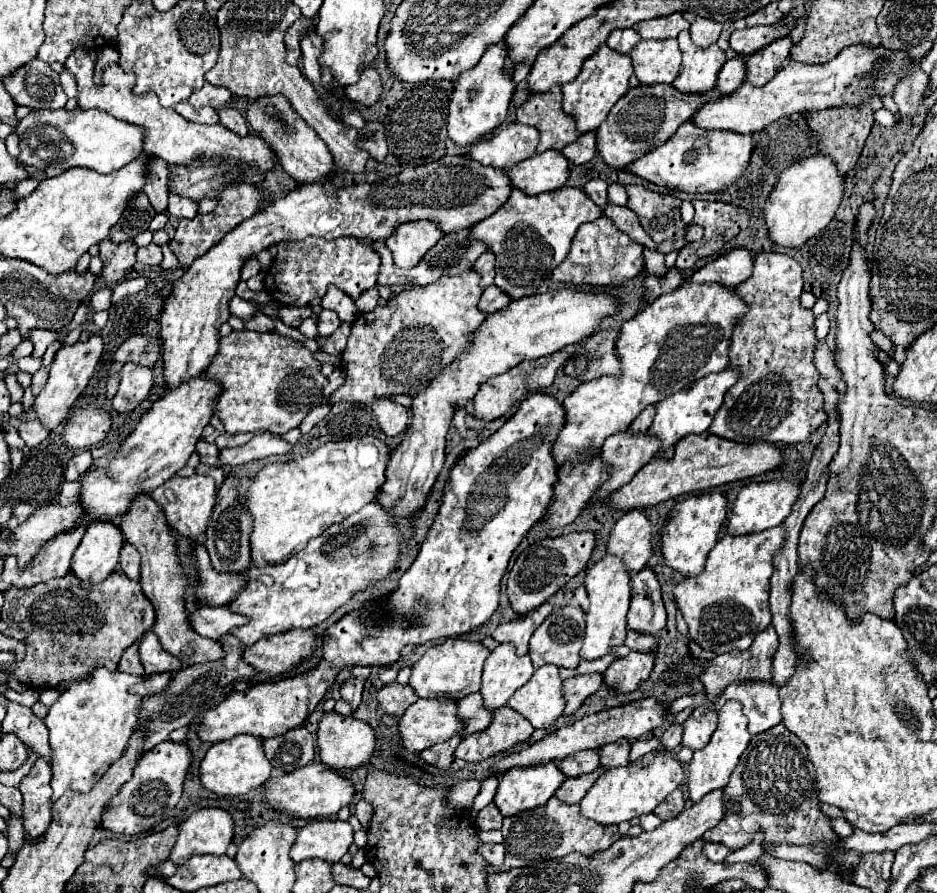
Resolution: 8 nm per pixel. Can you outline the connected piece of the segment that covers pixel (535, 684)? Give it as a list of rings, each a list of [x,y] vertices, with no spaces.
[[[552,664],[538,668],[532,680],[518,688],[506,704],[520,712],[534,728],[550,728],[564,710],[562,678],[558,668]]]

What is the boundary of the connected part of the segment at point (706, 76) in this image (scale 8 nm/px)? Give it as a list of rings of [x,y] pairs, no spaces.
[[[686,30],[678,36],[678,44],[682,50],[682,68],[672,86],[686,94],[710,92],[716,86],[718,72],[726,62],[724,50],[720,50],[716,44],[708,48],[696,46]]]

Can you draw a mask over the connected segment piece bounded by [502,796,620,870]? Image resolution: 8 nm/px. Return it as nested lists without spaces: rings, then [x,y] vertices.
[[[552,796],[546,806],[504,818],[502,836],[506,846],[504,870],[508,870],[516,866],[532,866],[548,858],[560,858],[570,852],[592,856],[600,850],[606,850],[610,844],[614,844],[620,838],[620,832],[618,826],[602,826],[584,818],[578,806],[564,804],[556,796]]]

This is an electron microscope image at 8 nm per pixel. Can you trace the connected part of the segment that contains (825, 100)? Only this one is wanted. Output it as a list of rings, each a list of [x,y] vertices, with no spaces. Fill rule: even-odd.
[[[850,46],[826,64],[790,62],[762,88],[754,88],[744,82],[732,94],[720,96],[700,106],[700,110],[696,110],[692,116],[692,122],[704,130],[732,130],[736,134],[754,134],[764,130],[774,120],[790,116],[794,112],[814,112],[842,104],[860,104],[864,98],[868,98],[870,92],[878,96],[892,94],[896,82],[908,72],[910,64],[912,62],[904,52],[890,52],[882,46]]]

